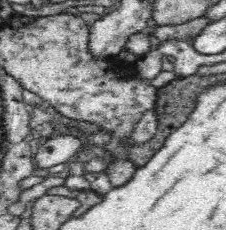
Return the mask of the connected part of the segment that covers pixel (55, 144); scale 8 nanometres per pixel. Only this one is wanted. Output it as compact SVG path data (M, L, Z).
M55 135L39 145L33 161L39 169L50 169L59 163L66 164L68 160L73 160L80 147L79 136Z

